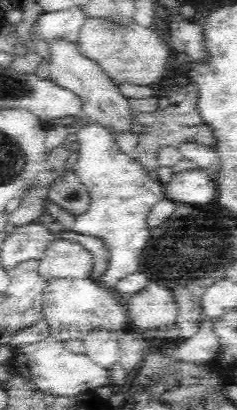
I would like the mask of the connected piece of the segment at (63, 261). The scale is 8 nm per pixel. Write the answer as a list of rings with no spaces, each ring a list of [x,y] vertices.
[[[57,239],[46,249],[44,256],[38,259],[38,272],[46,280],[57,277],[89,278],[92,269],[91,253],[79,243],[68,241],[67,239]]]

